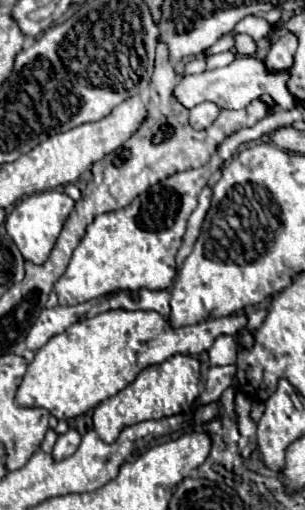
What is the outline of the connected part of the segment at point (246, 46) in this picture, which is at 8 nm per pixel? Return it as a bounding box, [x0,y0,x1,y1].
[234,34,257,56]

